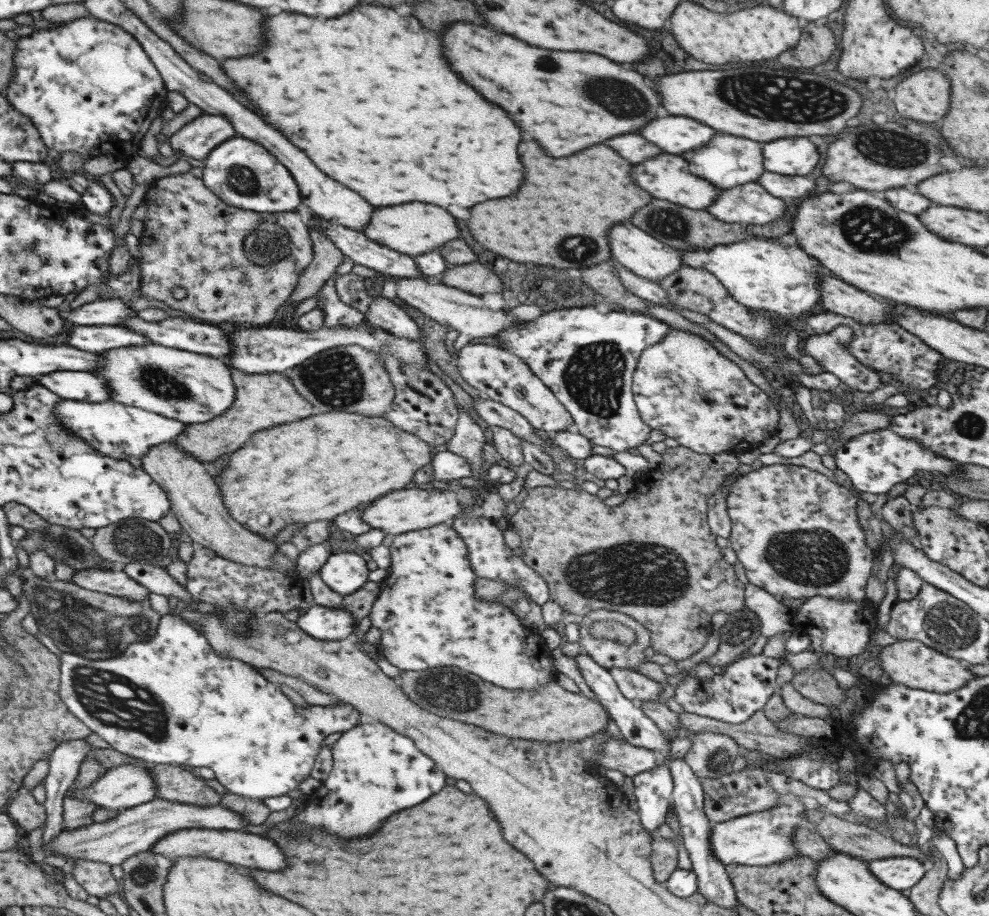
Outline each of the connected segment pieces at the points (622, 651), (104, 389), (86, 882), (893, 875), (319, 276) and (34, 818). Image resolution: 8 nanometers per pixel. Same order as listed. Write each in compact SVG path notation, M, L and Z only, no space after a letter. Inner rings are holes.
M598 609L580 620L579 643L582 650L600 666L605 669L618 667L635 670L646 662L646 654L649 653L651 647L651 632L632 616L618 611ZM600 618L612 618L632 628L636 635L634 644L622 646L614 642L596 642L596 638L588 632L588 626Z
M57 371L39 376L38 384L45 386L64 400L114 401L107 380L94 372Z
M76 858L75 864L76 866L72 869L74 878L89 895L101 899L107 894L117 893L118 882L112 875L110 865L92 862L85 858Z
M912 857L872 860L868 866L882 884L899 891L918 884L928 869L926 864Z
M312 215L307 224L313 242L313 259L306 270L300 275L298 284L287 300L292 305L290 312L306 298L319 294L326 281L336 276L336 270L345 259L345 254L323 233L325 222L321 217Z
M24 786L14 795L14 801L8 806L8 814L25 834L47 824L47 812Z

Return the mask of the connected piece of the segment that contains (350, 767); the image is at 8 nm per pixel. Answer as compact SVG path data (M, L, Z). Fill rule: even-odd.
M364 719L358 726L343 732L330 749L333 767L328 778L316 792L306 796L308 806L296 814L294 820L322 826L342 838L370 836L390 814L412 808L446 786L447 776L416 748L411 738L380 722Z

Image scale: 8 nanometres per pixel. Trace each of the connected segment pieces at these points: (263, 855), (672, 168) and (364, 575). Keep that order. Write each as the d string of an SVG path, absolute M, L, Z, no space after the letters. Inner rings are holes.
M182 829L167 834L154 843L150 849L170 860L184 856L206 856L206 858L228 862L228 864L238 864L238 866L246 866L246 868L262 868L262 870L270 870L270 872L282 870L286 866L286 858L282 854L282 850L272 840L256 836L256 834L234 832L234 830Z
M666 152L636 164L632 178L634 178L634 182L638 182L640 188L650 192L652 196L656 196L660 200L670 200L674 204L680 204L680 206L686 206L692 210L708 208L712 204L712 200L716 200L716 196L718 196L716 186L711 182L706 182L706 179L694 176L693 172L692 174L688 172L686 160L682 160L680 156L674 156L674 154L666 154Z
M340 551L326 559L319 576L332 591L346 596L361 589L368 581L370 571L366 562L359 554Z

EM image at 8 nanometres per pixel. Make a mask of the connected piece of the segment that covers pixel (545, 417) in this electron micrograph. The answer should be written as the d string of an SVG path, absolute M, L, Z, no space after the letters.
M468 343L457 354L455 366L462 378L488 399L508 405L528 420L535 429L553 435L574 428L574 421L565 406L532 371L511 351L496 345Z

